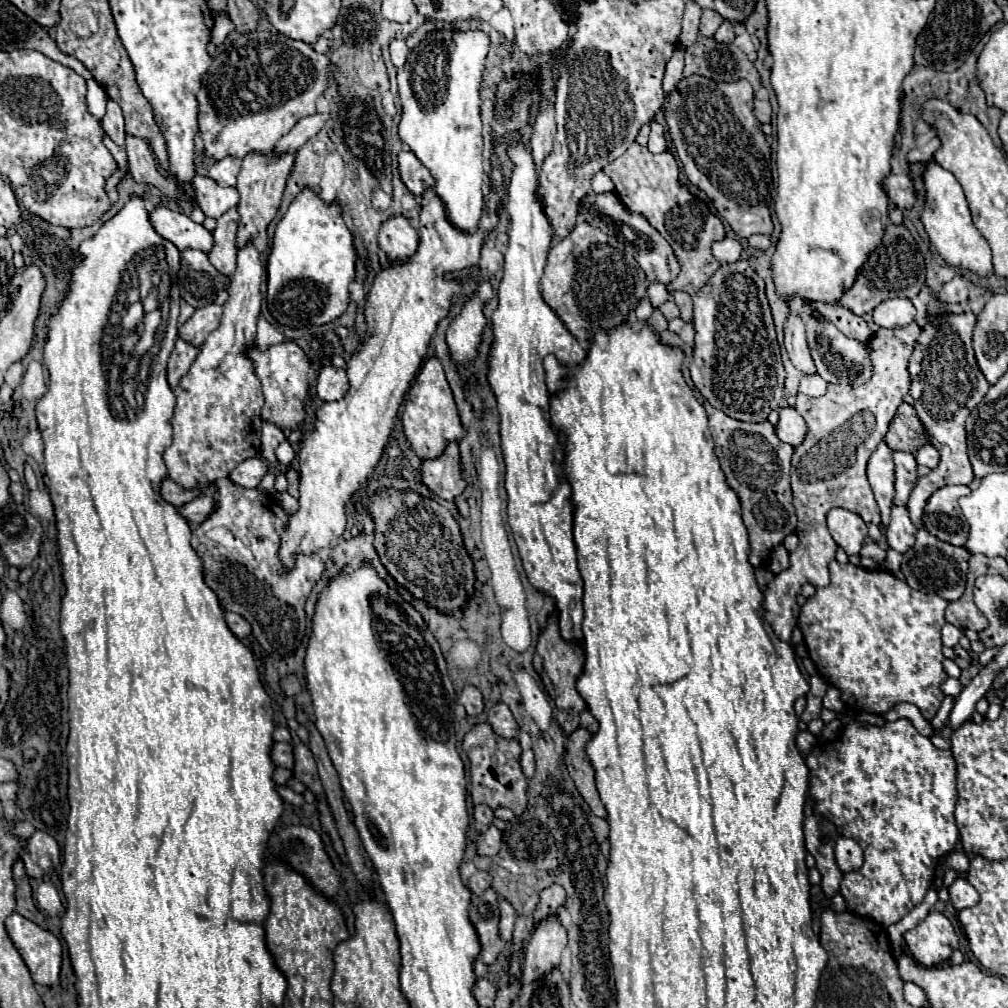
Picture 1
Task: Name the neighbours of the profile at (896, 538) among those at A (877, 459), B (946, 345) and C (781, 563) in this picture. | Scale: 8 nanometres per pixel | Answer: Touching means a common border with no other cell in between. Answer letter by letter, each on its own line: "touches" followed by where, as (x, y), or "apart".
A: touches (889, 515)
B: touches (910, 516)
C: apart

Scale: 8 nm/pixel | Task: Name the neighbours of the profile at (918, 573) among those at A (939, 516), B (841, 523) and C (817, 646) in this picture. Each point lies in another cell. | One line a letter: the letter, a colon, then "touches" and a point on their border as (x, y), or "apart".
A: touches (939, 538)
B: apart
C: touches (924, 592)

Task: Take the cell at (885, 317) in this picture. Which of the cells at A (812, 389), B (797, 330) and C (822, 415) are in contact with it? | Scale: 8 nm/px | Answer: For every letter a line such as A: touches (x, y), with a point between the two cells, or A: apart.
A: apart
B: apart
C: touches (897, 326)

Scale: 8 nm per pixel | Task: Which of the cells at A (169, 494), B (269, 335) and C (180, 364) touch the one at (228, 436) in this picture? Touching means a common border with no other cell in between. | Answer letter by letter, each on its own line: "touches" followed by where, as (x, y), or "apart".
A: touches (183, 486)
B: touches (256, 329)
C: touches (188, 369)

